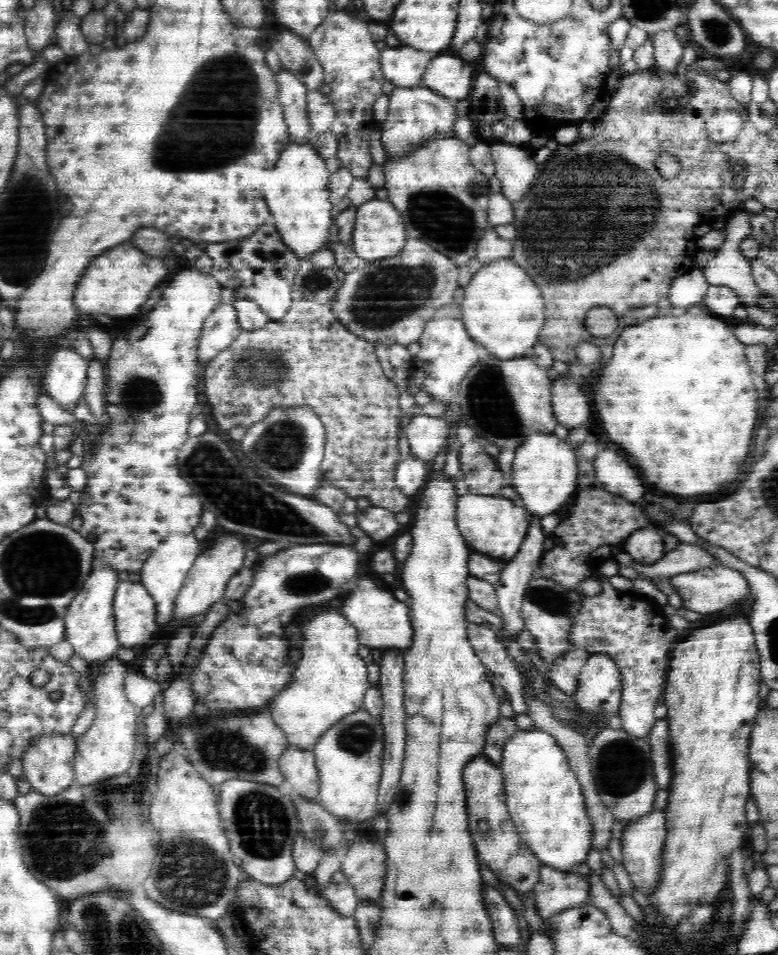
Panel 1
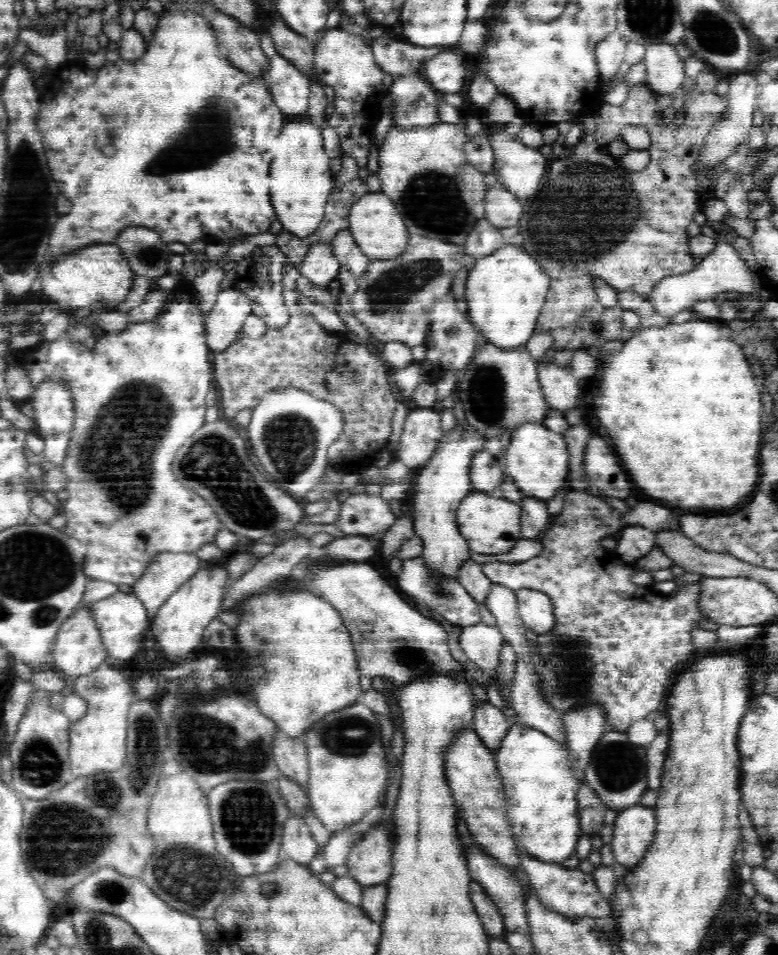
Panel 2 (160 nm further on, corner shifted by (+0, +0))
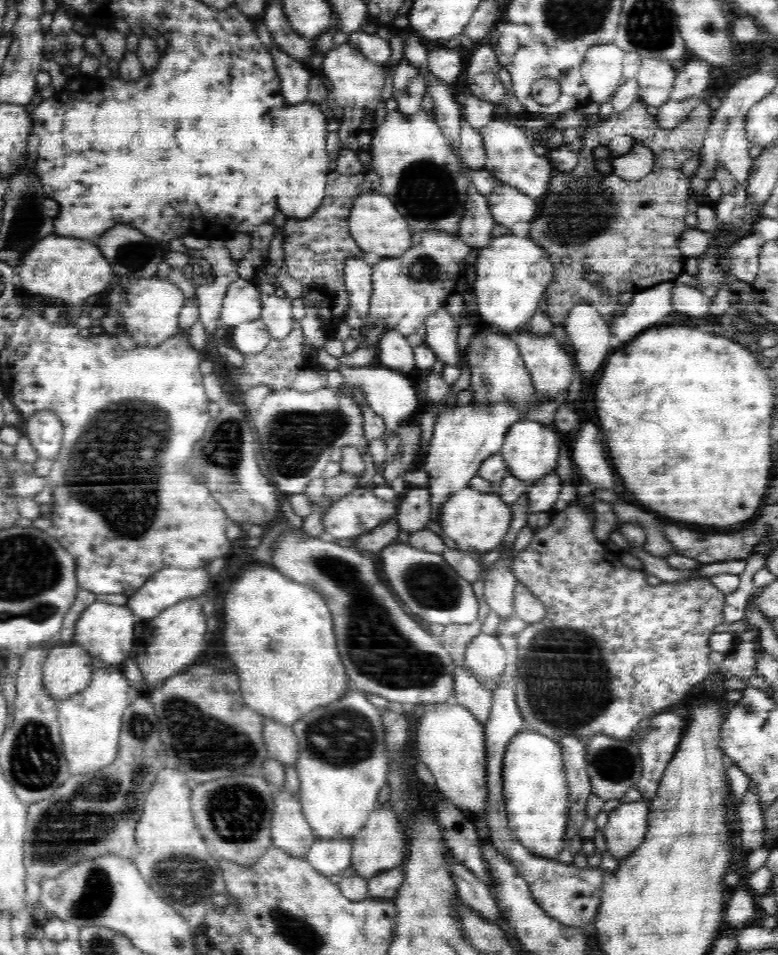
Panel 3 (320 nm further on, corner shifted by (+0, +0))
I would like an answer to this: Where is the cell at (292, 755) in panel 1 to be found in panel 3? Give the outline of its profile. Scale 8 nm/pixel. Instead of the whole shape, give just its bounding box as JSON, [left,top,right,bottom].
[263,718,299,766]

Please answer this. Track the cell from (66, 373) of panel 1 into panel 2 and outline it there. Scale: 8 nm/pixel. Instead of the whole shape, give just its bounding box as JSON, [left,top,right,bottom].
[31,375,75,438]

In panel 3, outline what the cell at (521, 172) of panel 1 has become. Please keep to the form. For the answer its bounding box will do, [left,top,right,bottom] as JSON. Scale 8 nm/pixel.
[479,118,554,199]

